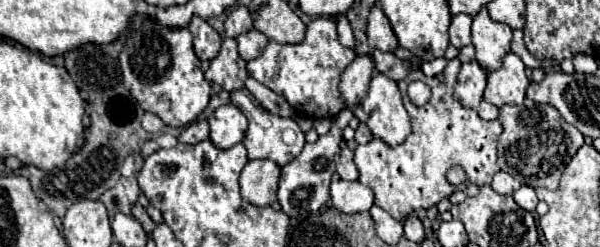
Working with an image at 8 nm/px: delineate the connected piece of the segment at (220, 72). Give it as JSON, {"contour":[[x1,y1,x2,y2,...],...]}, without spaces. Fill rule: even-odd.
{"contour":[[223,39,219,55,211,61,209,69,205,71,205,79,221,85,225,91,235,91,243,87,247,79,247,69,245,61,239,57,235,39]]}

